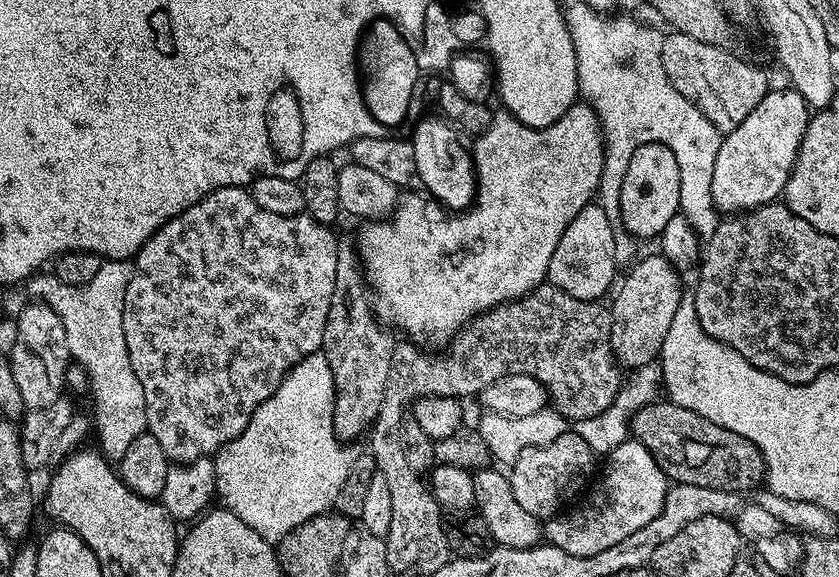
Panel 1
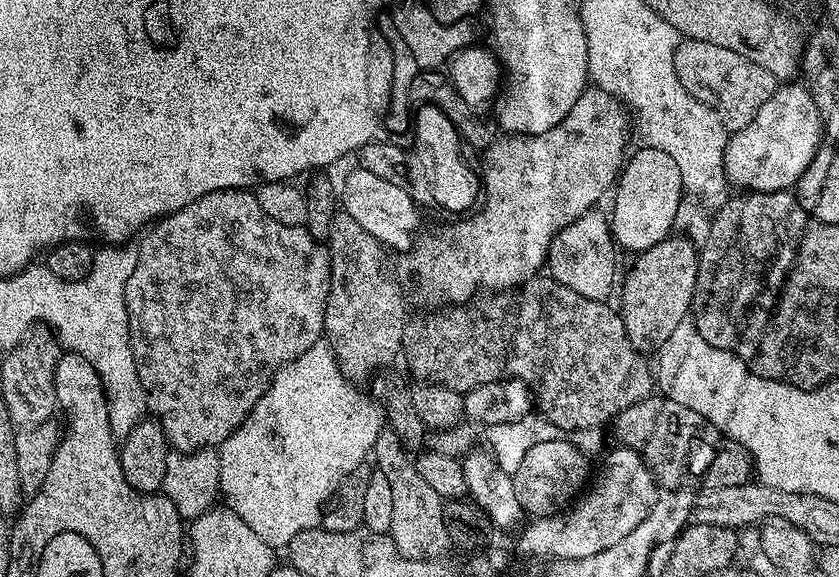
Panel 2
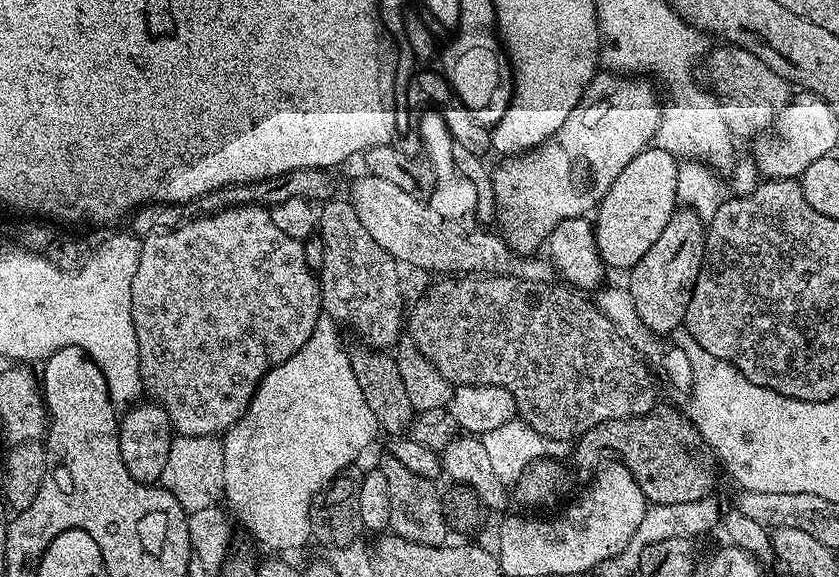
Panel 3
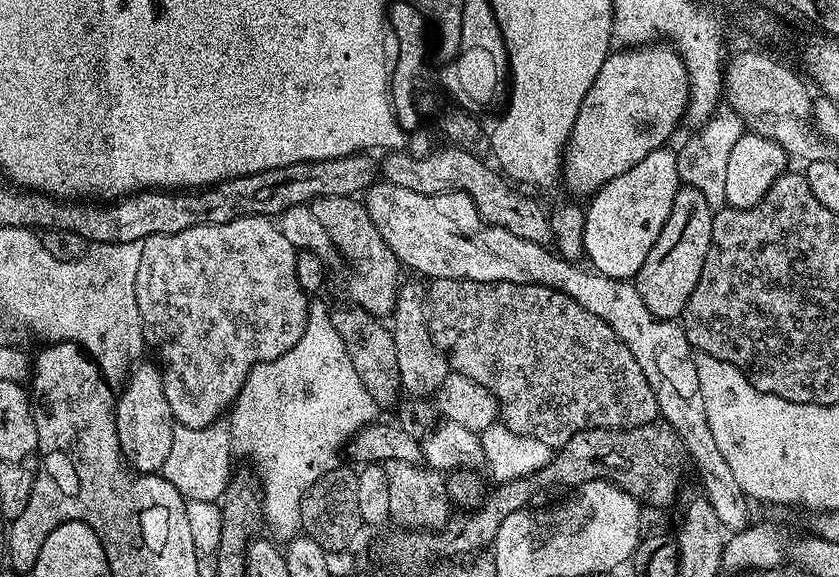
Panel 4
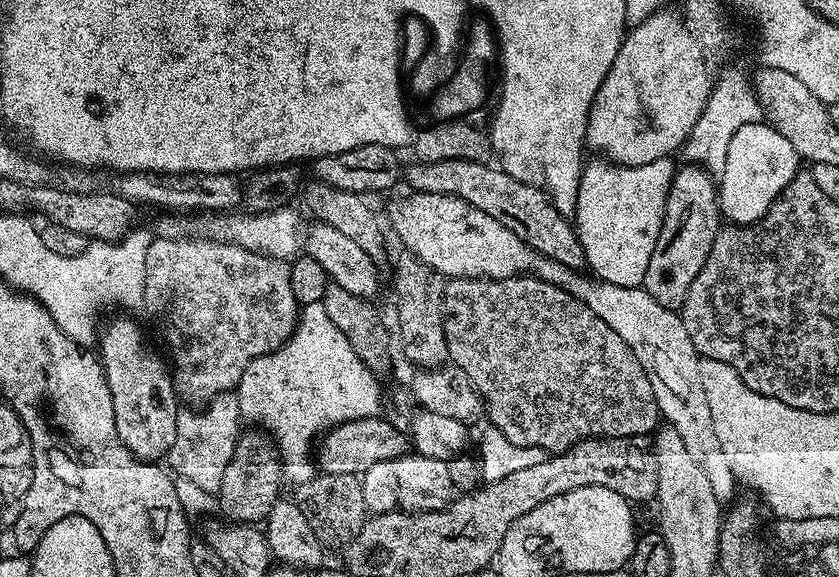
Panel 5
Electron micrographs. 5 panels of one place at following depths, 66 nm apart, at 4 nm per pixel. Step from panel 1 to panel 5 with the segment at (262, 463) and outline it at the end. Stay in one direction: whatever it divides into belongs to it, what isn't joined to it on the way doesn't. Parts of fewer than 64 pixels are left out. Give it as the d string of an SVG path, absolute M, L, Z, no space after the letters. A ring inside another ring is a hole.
M323 303L306 304L300 308L300 319L292 336L278 350L262 358L254 358L242 370L242 378L234 393L240 407L240 419L245 425L255 426L268 433L280 449L284 475L293 485L304 484L314 475L314 445L319 437L342 422L381 415L381 395L377 373L371 372L354 354L354 346L346 342L346 334L330 322Z

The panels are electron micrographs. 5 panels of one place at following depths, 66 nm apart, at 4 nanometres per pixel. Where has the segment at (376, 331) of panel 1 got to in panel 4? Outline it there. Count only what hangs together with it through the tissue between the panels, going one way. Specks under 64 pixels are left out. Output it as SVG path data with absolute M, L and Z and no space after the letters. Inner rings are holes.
M354 196L318 198L312 201L310 207L318 217L318 222L326 226L333 249L337 253L341 252L356 267L356 272L350 273L344 280L344 292L348 295L347 303L366 310L371 316L391 317L396 296L400 293L402 265L394 250L386 246L386 238L378 234L378 226L374 226L367 207Z

